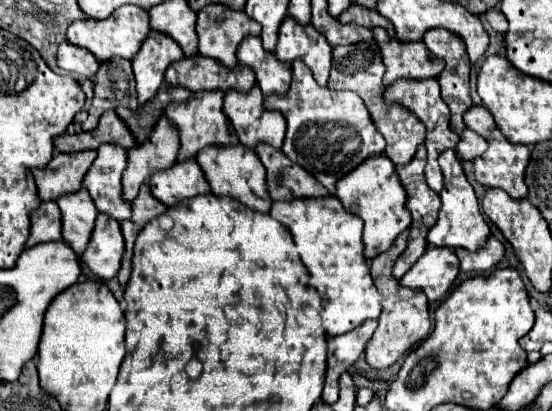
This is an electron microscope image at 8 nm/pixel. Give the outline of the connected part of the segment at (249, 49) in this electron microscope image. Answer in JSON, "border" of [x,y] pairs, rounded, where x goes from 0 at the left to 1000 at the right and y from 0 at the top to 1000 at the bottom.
{"border":[[[444,90],[429,119],[429,139],[437,158],[451,158],[462,173],[476,231],[491,231],[495,221],[516,226],[524,217],[531,187],[527,153],[513,153],[498,144],[498,129],[480,124],[473,90]]]}

